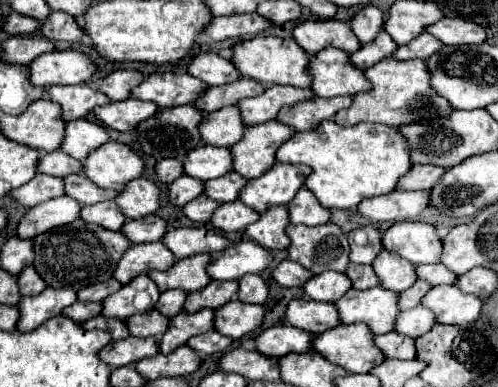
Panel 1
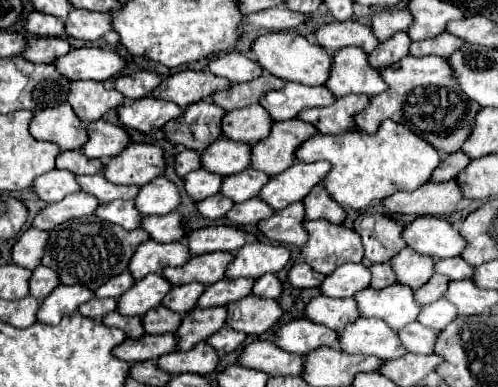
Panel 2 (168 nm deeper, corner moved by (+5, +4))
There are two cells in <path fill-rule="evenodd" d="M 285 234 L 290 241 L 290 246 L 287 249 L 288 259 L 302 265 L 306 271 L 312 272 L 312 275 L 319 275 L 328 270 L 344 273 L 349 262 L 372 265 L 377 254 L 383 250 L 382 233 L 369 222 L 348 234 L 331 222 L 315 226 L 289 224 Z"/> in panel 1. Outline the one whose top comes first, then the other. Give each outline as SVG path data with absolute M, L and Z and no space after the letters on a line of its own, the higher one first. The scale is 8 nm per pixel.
M331 222L315 226L289 224L286 227L285 234L290 241L290 246L287 249L288 259L302 265L306 271L312 272L312 275L319 275L328 270L340 273L346 271L350 262L348 234L345 234L337 225Z
M372 223L348 233L349 260L355 264L372 265L377 254L383 250L382 233Z

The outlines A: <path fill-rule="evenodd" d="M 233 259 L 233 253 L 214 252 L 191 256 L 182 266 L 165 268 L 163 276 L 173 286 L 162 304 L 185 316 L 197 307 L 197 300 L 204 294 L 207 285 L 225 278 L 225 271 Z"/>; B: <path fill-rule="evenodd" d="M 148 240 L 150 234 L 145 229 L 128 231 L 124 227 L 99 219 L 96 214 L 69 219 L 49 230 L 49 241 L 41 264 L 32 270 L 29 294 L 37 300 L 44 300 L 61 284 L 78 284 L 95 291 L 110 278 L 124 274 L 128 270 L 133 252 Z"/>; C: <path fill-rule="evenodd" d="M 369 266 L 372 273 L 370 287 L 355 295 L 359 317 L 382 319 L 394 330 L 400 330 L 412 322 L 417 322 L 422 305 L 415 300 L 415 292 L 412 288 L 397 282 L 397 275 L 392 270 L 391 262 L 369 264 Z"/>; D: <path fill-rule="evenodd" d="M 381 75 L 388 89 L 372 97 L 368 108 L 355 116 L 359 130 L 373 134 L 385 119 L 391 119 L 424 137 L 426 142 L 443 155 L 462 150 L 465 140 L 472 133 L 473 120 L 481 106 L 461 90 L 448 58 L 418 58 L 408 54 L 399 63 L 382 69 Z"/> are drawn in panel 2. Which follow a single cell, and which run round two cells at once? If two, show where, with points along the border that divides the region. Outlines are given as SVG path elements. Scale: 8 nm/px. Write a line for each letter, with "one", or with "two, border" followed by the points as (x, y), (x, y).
A: two, border (173, 285), (193, 281), (206, 285)
B: two, border (40, 264), (49, 266), (58, 276), (61, 283)
C: two, border (396, 283), (381, 289), (370, 287)
D: one

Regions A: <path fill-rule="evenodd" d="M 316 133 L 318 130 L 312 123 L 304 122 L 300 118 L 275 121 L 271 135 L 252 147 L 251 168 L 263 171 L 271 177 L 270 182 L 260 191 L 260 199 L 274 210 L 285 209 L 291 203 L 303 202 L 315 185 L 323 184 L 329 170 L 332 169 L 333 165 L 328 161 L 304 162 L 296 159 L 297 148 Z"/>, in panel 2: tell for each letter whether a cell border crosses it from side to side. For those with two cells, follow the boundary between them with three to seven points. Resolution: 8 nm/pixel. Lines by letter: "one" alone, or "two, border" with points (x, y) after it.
A: two, border (297, 160), (284, 170), (271, 178)

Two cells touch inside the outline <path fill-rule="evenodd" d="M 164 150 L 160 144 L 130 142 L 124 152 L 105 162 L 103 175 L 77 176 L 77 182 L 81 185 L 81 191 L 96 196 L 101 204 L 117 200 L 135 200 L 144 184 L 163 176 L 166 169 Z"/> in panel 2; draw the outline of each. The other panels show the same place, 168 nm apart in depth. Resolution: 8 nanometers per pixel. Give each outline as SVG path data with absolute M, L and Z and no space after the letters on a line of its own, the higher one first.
M130 142L120 155L105 162L104 177L117 185L143 187L163 176L164 147L153 143Z
M104 175L77 176L77 182L81 185L81 191L96 196L101 204L117 200L135 200L141 189L138 186L117 185Z

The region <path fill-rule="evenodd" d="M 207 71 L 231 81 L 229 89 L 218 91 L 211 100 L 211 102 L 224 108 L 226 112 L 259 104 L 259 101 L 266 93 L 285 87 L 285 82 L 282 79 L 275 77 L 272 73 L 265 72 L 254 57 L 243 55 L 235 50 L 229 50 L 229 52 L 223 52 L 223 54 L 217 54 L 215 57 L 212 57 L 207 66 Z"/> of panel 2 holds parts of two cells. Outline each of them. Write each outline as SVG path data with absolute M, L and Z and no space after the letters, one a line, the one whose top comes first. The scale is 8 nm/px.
M235 50L212 57L207 71L212 72L213 75L224 77L231 83L247 83L262 76L265 72L254 57L243 55Z
M264 72L257 79L247 83L231 83L229 89L218 91L212 97L214 102L224 108L226 112L259 104L262 97L270 91L280 90L285 87L285 82L272 73Z

